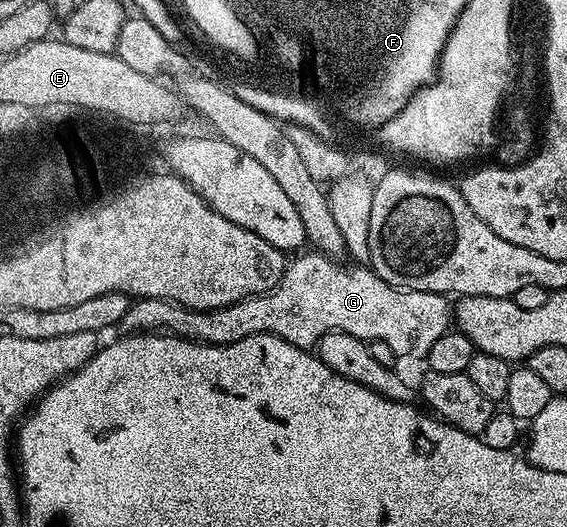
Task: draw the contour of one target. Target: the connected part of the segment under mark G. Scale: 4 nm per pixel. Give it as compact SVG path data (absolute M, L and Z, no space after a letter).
M304 251L296 257L287 262L284 266L284 274L282 279L276 285L275 289L272 289L268 293L260 293L256 297L247 297L242 299L238 303L233 305L227 305L221 309L187 309L185 305L178 305L166 299L158 299L157 297L141 297L139 299L133 300L132 305L126 311L122 325L123 328L128 328L128 331L160 331L163 330L163 325L169 325L171 332L173 334L179 335L181 337L187 337L190 341L203 341L205 345L229 345L234 343L238 339L246 339L252 333L273 333L278 335L282 339L286 339L286 343L294 343L294 347L299 349L311 350L318 343L318 339L322 339L322 335L327 333L333 333L341 329L346 331L350 335L354 335L358 339L363 341L381 341L382 343L387 343L390 346L390 351L396 353L397 358L404 359L404 357L420 357L420 359L427 358L428 352L430 351L430 346L435 343L438 339L438 335L449 332L450 326L454 321L454 309L450 304L449 298L442 293L431 293L430 291L414 291L413 289L397 289L394 285L388 285L383 281L371 267L365 267L360 263L352 263L352 266L347 269L346 266L340 265L339 260L326 257L322 253L315 251Z

